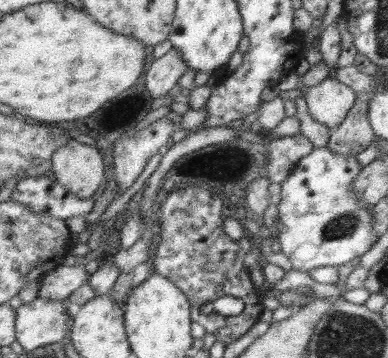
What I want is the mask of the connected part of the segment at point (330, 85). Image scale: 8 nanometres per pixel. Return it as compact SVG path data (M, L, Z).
M294 72L284 76L277 85L282 93L299 89L314 120L332 128L346 118L357 94L337 78L326 78L315 86L305 86Z

